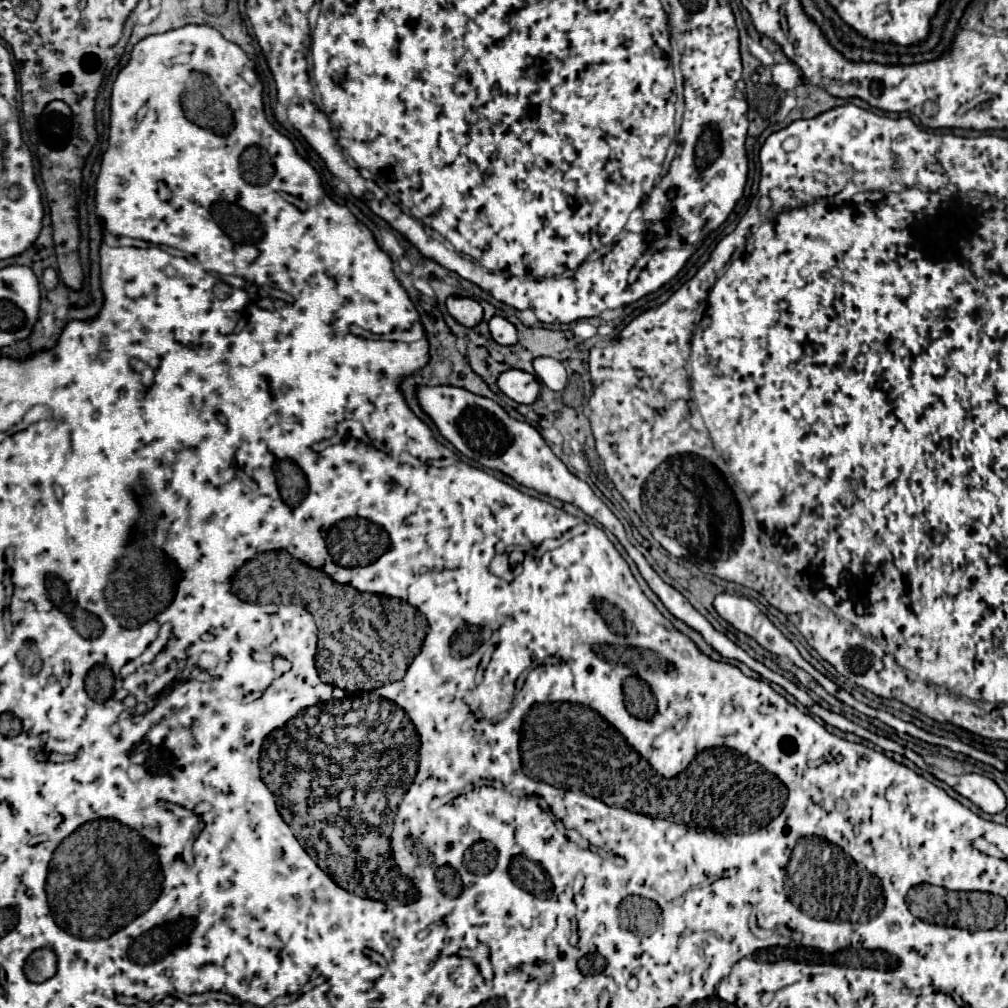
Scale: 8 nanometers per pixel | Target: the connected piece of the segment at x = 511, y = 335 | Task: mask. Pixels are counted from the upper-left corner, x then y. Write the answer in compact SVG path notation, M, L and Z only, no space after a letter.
M494 316L490 320L490 334L498 344L504 344L504 346L512 346L512 344L518 342L516 326L502 316Z

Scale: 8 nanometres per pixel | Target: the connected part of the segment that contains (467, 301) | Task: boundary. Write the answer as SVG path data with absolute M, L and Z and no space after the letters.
M450 296L450 298L446 300L446 306L448 306L448 312L450 312L460 324L464 324L464 326L468 326L468 328L476 326L476 324L482 320L482 316L484 316L482 306L480 306L476 300L472 300L472 298Z

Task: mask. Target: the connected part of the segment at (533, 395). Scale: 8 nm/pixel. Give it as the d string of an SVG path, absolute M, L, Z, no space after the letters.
M506 370L498 378L500 390L518 404L534 404L540 394L540 382L534 374L524 370Z

